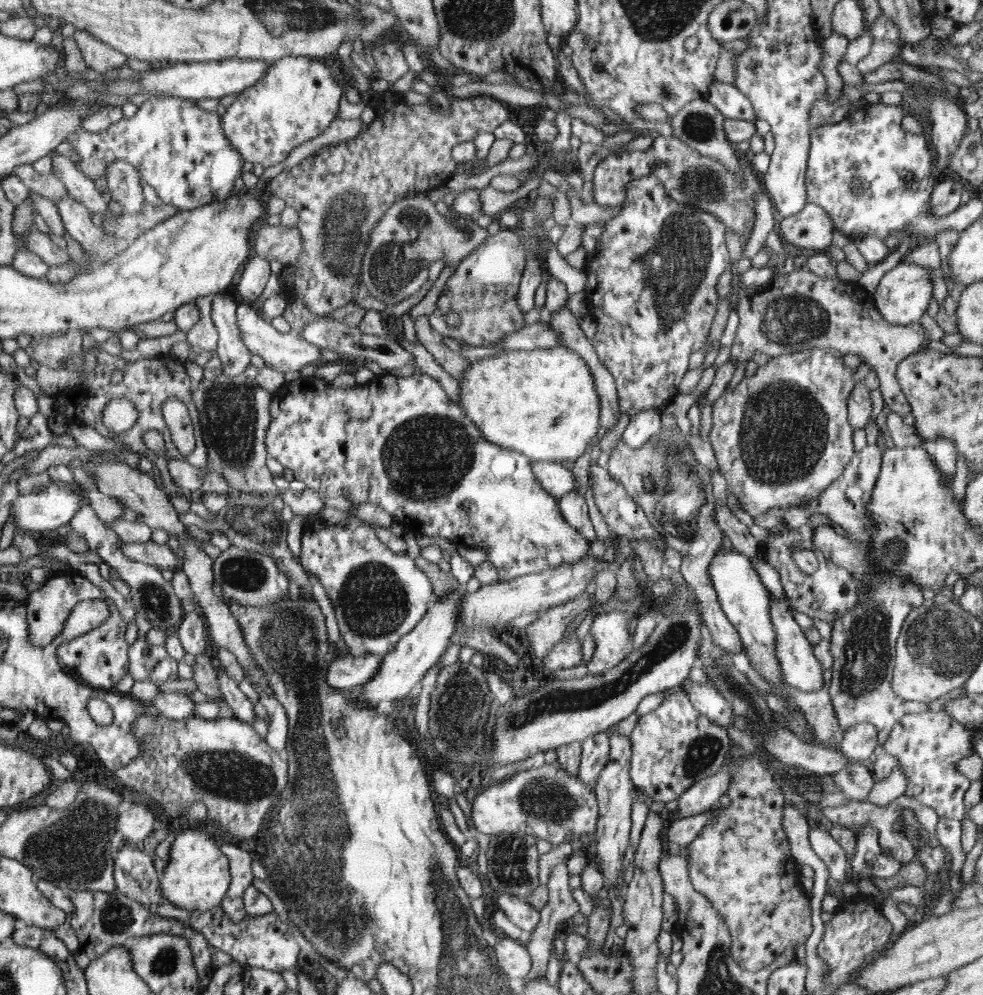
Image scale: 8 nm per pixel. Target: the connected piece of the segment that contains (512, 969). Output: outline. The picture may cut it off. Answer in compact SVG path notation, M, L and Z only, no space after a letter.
M494 939L496 963L512 979L526 979L531 970L531 957L519 940Z

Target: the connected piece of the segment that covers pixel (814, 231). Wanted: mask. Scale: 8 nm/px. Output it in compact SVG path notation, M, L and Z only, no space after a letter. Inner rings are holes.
M807 203L798 214L778 218L780 237L801 248L822 249L831 246L837 229L828 211L820 205Z

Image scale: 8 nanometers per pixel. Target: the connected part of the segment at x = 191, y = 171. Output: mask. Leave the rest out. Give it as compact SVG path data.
M180 97L148 99L131 118L123 118L100 132L89 132L80 127L68 136L67 141L80 156L76 164L77 169L94 181L107 174L107 187L111 193L108 199L121 203L124 206L123 214L134 216L140 214L146 206L141 178L154 188L162 202L176 206L182 211L192 210L202 205L224 201L224 198L230 196L245 163L243 156L232 147L231 140L227 138L222 118L214 111L199 108L192 100Z

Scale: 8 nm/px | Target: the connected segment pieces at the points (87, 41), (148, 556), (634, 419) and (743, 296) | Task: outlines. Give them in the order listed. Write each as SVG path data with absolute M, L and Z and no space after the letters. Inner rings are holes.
M76 30L73 37L80 49L82 58L94 75L102 76L108 70L114 70L114 68L124 66L128 62L125 54L114 50L88 32Z
M150 540L145 543L122 541L122 554L133 562L148 564L159 571L173 570L177 565L182 568L182 563L178 563L172 549L166 544L160 545Z
M655 409L642 410L630 418L623 441L634 449L646 447L648 442L661 432L660 414Z
M800 269L782 273L761 287L749 289L739 286L737 301L735 310L739 315L739 324L730 353L730 360L736 362L737 366L754 358L756 351L764 353L768 358L808 349L834 349L844 355L856 354L864 363L872 366L878 375L886 411L899 414L902 418L911 412L910 404L897 381L896 368L904 358L923 350L927 335L920 321L908 326L892 326L875 309L872 294L867 293L857 282L843 282L837 276L832 278Z

